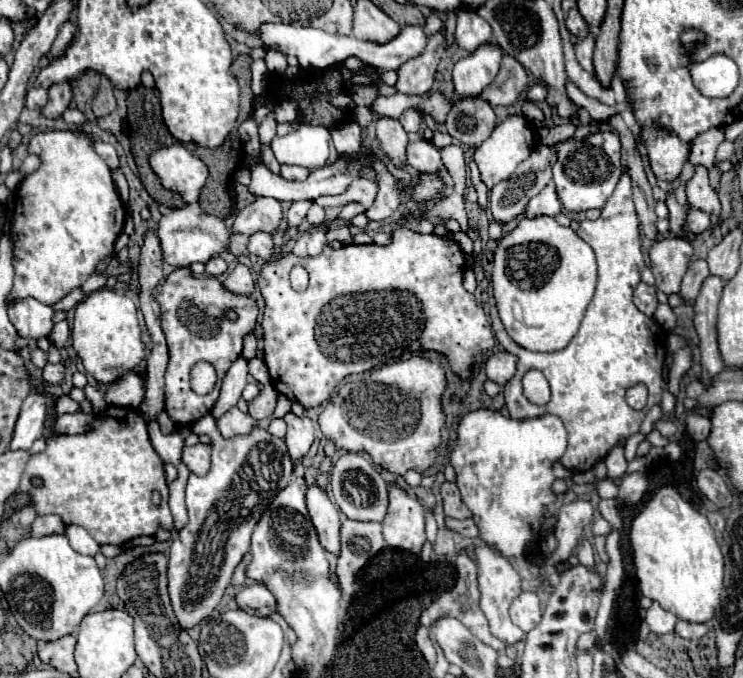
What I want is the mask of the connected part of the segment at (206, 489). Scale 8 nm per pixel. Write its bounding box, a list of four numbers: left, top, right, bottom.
[168,413,292,631]

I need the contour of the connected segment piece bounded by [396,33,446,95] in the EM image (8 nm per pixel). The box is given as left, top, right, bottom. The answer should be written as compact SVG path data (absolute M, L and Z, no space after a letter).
M442 33L432 35L424 53L418 57L412 57L410 61L406 61L406 65L402 65L402 69L398 69L396 89L406 95L426 95L432 89L438 61L446 51L444 47L446 47L446 41Z

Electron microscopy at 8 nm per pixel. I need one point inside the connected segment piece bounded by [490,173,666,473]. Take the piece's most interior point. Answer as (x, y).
(617, 346)

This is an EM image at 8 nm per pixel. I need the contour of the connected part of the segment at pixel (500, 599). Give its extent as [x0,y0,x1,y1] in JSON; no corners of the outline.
[474,547,524,645]

